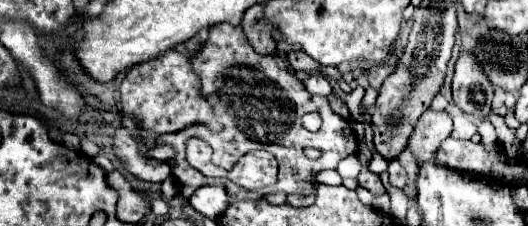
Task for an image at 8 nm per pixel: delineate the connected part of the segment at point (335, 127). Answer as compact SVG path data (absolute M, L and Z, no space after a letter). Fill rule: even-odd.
M232 24L212 26L208 30L206 42L198 48L194 56L190 56L190 66L194 74L200 78L202 96L210 102L214 118L222 124L222 130L212 132L206 124L194 124L190 128L170 134L160 134L156 138L156 146L168 144L176 150L176 156L172 160L172 172L180 184L182 196L190 198L208 180L200 170L192 168L186 162L184 146L186 140L192 136L202 138L212 146L214 150L212 164L222 166L224 170L232 170L232 166L248 150L268 150L270 154L276 156L280 166L274 190L280 190L284 194L298 194L298 192L310 194L306 182L312 180L316 172L328 168L334 170L342 158L358 150L358 142L350 124L344 118L340 118L336 112L332 112L326 96L310 94L306 86L290 70L282 54L274 56L256 54L248 44L240 26ZM308 112L318 112L322 116L322 126L318 132L310 132L302 126L302 116ZM306 146L318 148L320 158L308 160L302 152Z

